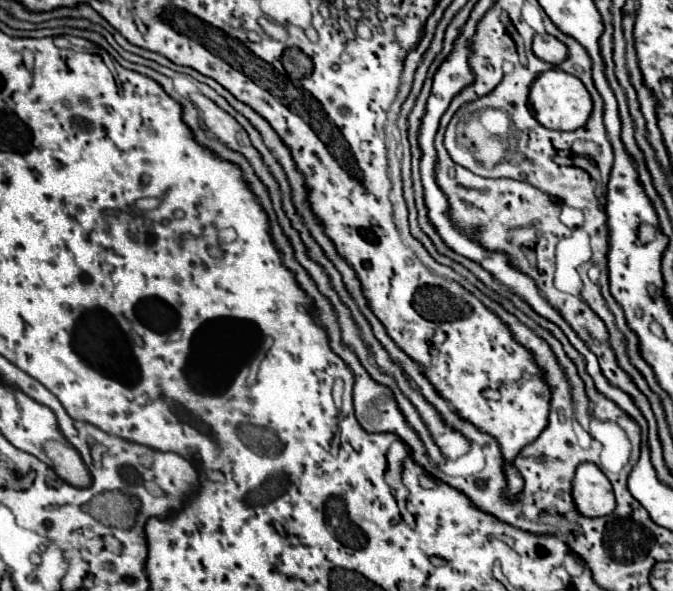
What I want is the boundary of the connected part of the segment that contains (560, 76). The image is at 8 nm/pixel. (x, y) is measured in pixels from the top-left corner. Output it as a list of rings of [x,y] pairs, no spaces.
[[[559,68],[545,70],[533,80],[529,88],[529,104],[537,122],[549,130],[577,130],[587,122],[587,116],[591,116],[589,92],[583,88],[579,78]]]

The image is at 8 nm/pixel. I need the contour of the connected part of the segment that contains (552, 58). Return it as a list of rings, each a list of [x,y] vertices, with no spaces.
[[[535,34],[531,50],[539,60],[549,62],[553,66],[561,64],[567,58],[565,44],[561,44],[555,36],[549,36],[549,34]]]

